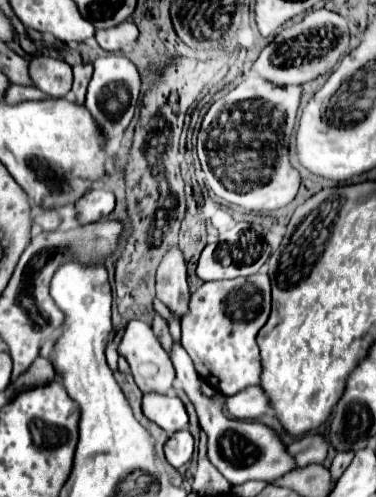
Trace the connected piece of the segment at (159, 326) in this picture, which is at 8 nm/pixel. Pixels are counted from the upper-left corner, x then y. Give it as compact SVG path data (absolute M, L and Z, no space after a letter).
M155 315L155 317L153 317L153 331L155 331L157 339L161 341L163 349L165 349L165 351L171 355L173 339L171 339L171 335L169 335L169 327L167 327L167 323L165 323L165 319L163 319L161 315Z

